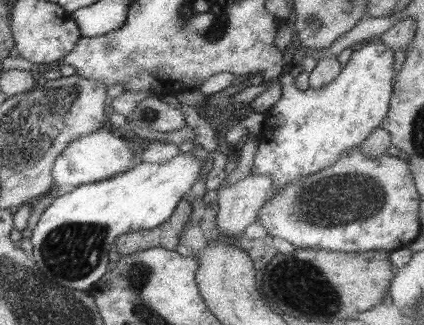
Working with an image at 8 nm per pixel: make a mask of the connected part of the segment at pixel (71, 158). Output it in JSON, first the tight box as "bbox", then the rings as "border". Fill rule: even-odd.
{"bbox":[51,129,137,196],"border":[[[99,129],[86,136],[72,140],[56,157],[51,170],[53,182],[56,186],[53,194],[62,196],[81,184],[100,182],[115,174],[132,170],[132,167],[136,164],[137,156],[134,145],[129,144],[120,137],[115,138],[113,134],[103,129]]]}

